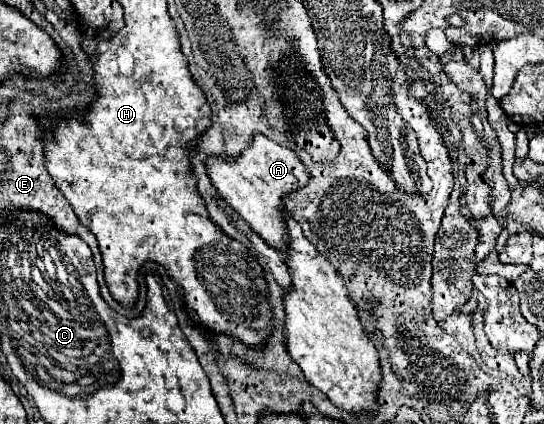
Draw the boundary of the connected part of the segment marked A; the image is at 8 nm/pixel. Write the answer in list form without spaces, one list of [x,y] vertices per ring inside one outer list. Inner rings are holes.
[[[262,133],[252,135],[252,143],[238,155],[230,159],[222,159],[218,155],[210,155],[206,161],[206,173],[216,187],[218,195],[274,249],[284,251],[286,245],[286,225],[282,219],[284,197],[308,181],[308,171],[298,159],[298,155],[264,137]]]

